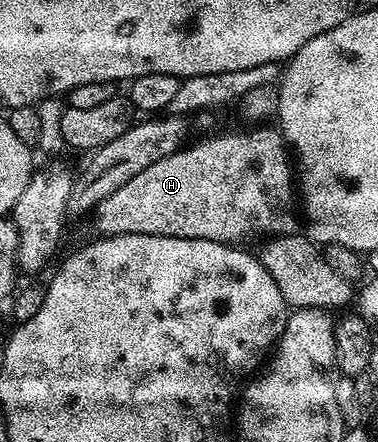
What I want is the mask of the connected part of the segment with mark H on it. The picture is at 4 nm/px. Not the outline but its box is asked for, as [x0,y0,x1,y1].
[92,128,298,243]

